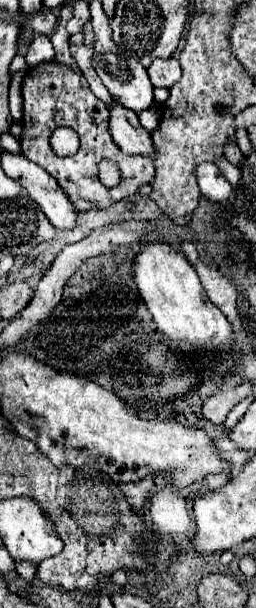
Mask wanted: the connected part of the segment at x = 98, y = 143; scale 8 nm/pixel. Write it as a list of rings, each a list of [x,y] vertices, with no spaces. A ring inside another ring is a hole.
[[[41,63],[29,67],[29,71],[23,77],[21,95],[23,95],[23,119],[21,119],[23,133],[19,137],[21,153],[29,161],[43,167],[53,179],[57,179],[59,187],[65,191],[69,201],[79,211],[109,207],[129,195],[135,195],[141,185],[153,179],[155,167],[149,157],[125,155],[113,143],[107,129],[109,109],[91,93],[87,79],[81,75],[79,69],[71,69],[61,63]],[[57,127],[71,127],[73,131],[77,131],[81,139],[81,147],[75,155],[57,157],[53,153],[49,145],[49,137]],[[101,159],[111,159],[121,167],[123,179],[115,189],[105,189],[97,177],[97,163]]]

